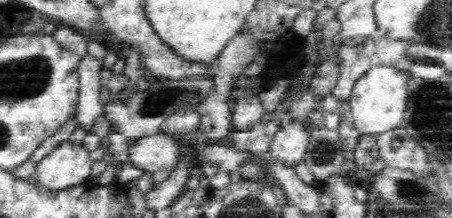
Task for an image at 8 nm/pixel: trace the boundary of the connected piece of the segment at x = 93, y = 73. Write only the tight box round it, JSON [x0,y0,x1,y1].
[77,50,102,131]

